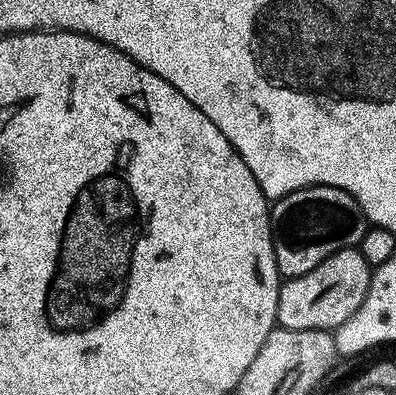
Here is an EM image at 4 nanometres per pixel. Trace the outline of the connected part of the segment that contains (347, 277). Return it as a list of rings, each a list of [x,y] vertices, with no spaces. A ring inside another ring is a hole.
[[[359,247],[338,250],[330,254],[314,270],[301,276],[287,277],[278,294],[276,323],[290,330],[322,330],[332,332],[340,328],[362,306],[366,290],[370,290],[373,265],[362,258]]]

